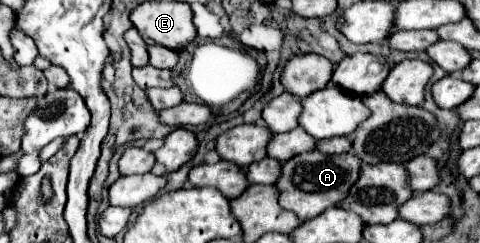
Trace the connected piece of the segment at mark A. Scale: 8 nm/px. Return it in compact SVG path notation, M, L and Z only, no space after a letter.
M308 151L302 155L292 157L290 161L282 163L282 175L276 181L278 187L278 201L284 209L294 211L302 221L312 219L324 213L328 207L334 207L346 191L356 183L358 171L362 161L356 155L340 153L340 155L322 155L320 151Z

